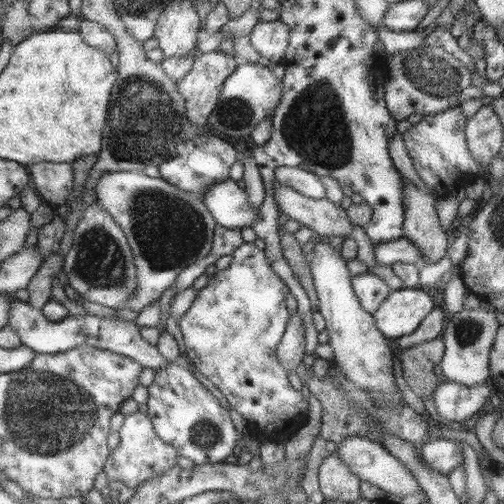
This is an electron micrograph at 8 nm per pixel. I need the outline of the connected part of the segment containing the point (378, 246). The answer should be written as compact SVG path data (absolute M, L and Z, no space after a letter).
M404 237L375 243L373 252L376 262L381 265L395 264L395 262L423 264L419 248Z

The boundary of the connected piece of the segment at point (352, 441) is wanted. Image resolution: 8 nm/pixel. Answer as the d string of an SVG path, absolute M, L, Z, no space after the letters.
M347 435L336 444L335 454L339 456L339 461L347 466L347 469L359 480L368 482L384 490L385 494L398 494L403 501L407 495L415 493L421 489L418 483L409 474L409 470L397 461L397 457L387 452L377 441L371 441L361 435Z

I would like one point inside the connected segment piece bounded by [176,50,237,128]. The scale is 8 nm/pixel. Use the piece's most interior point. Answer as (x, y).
(200, 88)

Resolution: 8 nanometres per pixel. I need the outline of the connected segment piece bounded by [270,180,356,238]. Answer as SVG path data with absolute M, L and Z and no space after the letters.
M275 180L270 188L274 203L287 219L297 220L321 236L345 238L351 234L351 228L356 226L348 222L347 214L341 206L325 197L313 199L303 196Z

